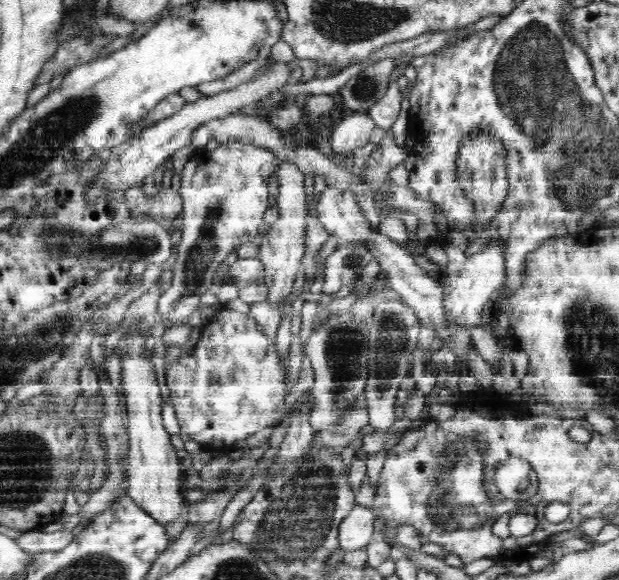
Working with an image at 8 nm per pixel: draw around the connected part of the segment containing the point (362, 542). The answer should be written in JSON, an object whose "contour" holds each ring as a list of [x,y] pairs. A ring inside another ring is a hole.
{"contour":[[[355,504],[339,526],[340,547],[344,552],[364,550],[372,538],[377,536],[374,531],[374,517],[375,513],[370,508]]]}

